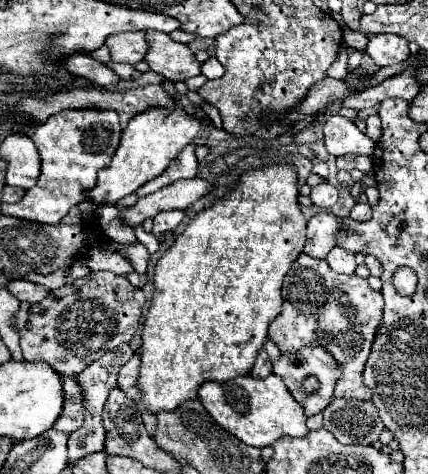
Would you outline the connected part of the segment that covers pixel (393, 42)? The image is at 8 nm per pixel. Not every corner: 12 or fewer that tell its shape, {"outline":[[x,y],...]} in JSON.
{"outline":[[372,35],[366,53],[378,67],[410,57],[408,41]]}

